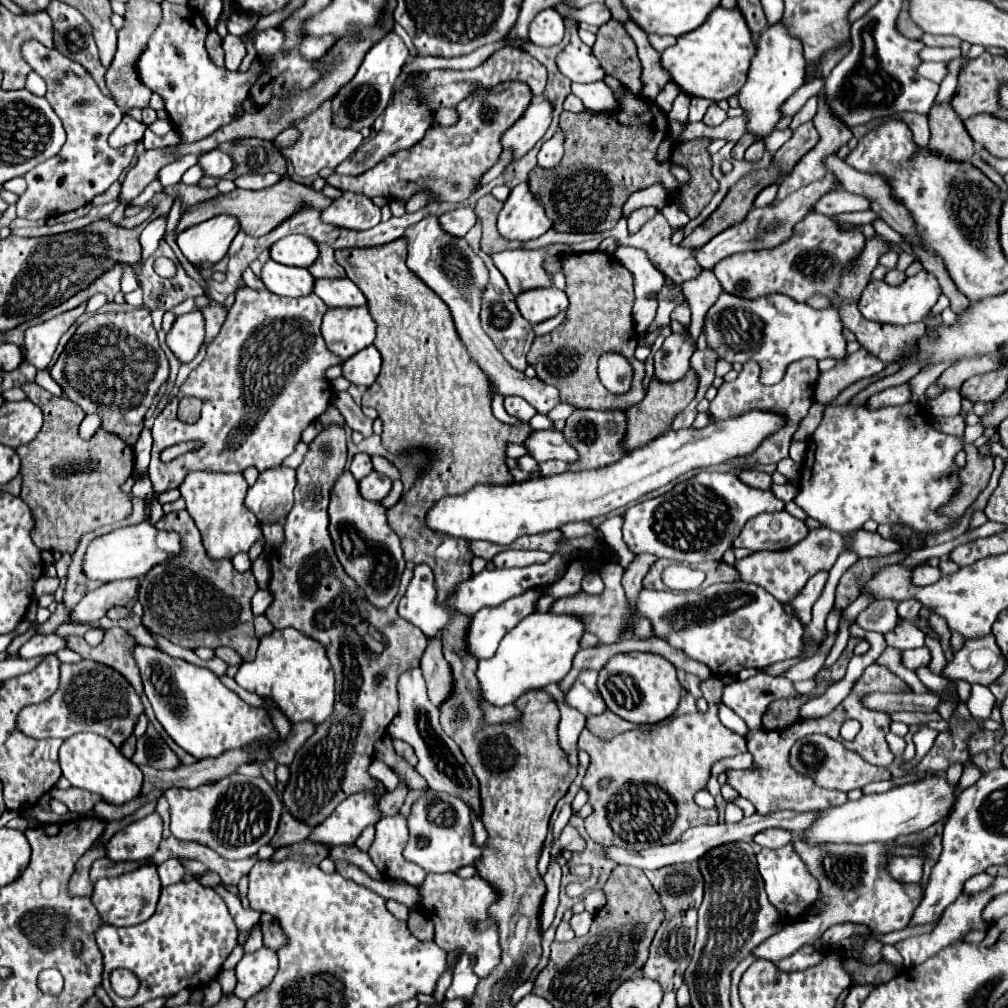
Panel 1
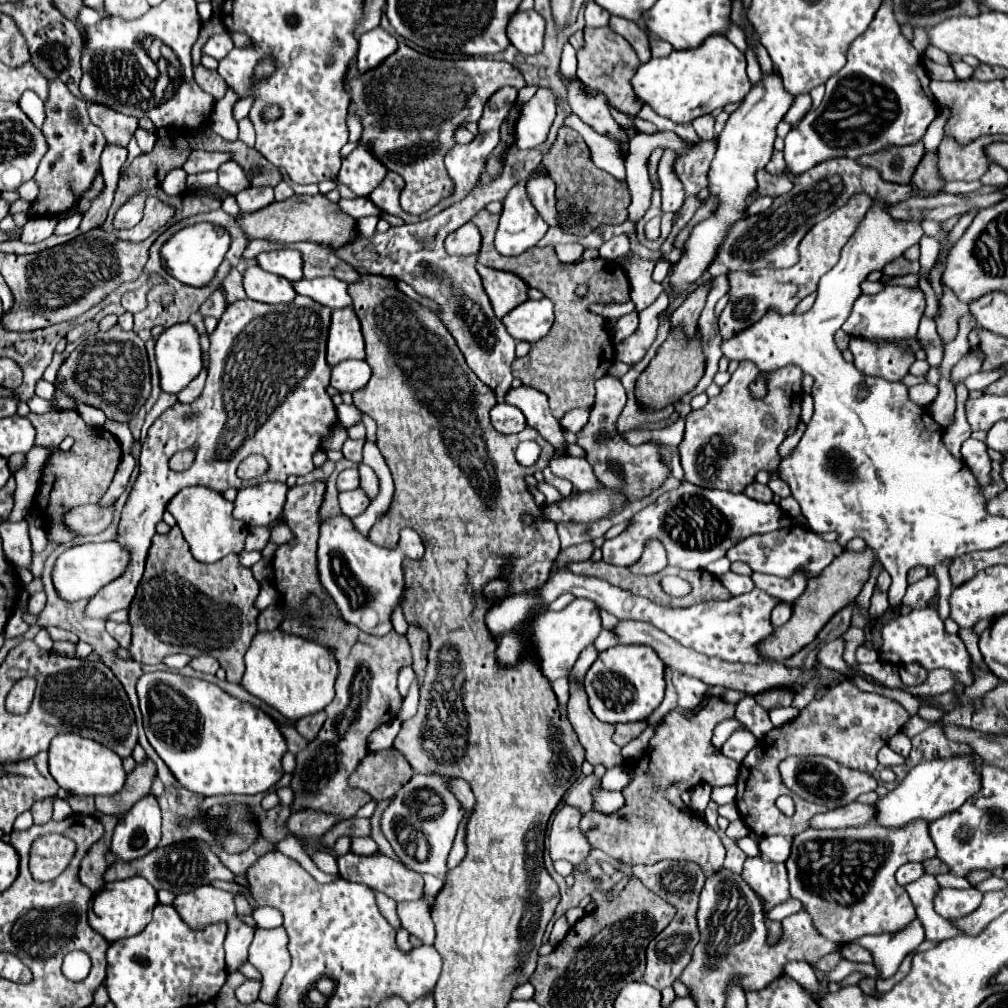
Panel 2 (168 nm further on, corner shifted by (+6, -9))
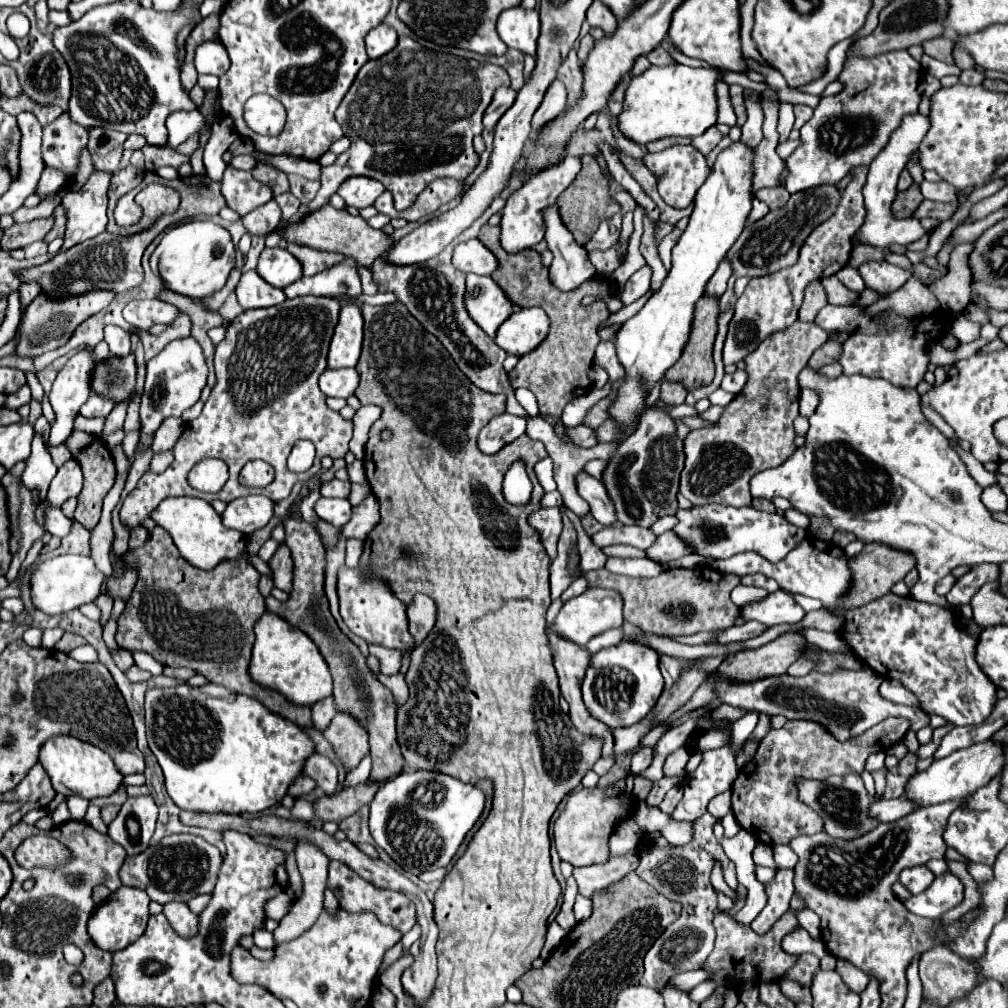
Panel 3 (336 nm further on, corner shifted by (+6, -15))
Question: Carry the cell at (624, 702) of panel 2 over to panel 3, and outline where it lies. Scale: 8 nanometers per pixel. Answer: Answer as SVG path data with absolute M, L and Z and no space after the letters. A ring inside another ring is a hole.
M620 642L612 648L600 650L596 656L590 658L590 666L586 670L586 678L582 682L582 696L588 712L604 722L610 728L628 728L630 724L638 724L656 704L660 698L660 692L664 690L664 676L660 672L660 654L648 646L642 644L632 644L632 642Z

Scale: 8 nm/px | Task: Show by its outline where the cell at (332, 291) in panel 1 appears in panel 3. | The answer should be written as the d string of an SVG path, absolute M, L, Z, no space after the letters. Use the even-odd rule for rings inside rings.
M346 258L342 264L336 264L316 276L300 278L294 284L286 286L284 294L288 298L312 294L312 296L328 296L334 300L356 302L356 298L362 294L360 278L356 274L356 262Z

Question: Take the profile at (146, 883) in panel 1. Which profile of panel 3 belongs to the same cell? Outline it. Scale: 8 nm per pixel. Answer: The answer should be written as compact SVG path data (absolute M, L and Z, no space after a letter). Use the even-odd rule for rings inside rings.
M120 886L116 892L104 900L104 904L98 904L88 920L88 934L92 936L94 944L102 950L116 952L126 946L130 946L134 940L138 940L148 924L150 918L150 900L146 892L140 892L140 888L130 888L130 886Z

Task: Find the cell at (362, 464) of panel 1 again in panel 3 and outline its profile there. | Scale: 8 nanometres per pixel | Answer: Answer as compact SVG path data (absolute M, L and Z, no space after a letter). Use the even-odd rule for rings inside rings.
M330 480L326 484L320 486L320 492L322 496L326 498L348 498L348 492L350 492L350 482L342 482L342 480Z

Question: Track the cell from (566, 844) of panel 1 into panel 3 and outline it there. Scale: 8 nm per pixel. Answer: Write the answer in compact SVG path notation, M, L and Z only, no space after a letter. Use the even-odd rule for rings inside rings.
M618 780L612 786L600 788L582 788L574 790L568 796L566 808L554 822L554 844L558 850L560 860L570 862L572 866L586 866L586 864L604 864L608 860L608 838L614 826L626 816L628 812L628 798L626 798L626 782Z

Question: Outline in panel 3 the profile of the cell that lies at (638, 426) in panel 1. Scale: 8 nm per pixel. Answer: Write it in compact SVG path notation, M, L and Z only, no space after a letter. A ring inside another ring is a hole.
M700 298L696 302L696 312L694 312L694 320L692 320L692 336L688 338L688 344L684 346L680 360L672 368L668 368L668 372L664 374L664 380L678 382L688 392L712 382L712 378L714 378L712 346L714 346L714 336L716 336L716 316L718 316L718 298Z

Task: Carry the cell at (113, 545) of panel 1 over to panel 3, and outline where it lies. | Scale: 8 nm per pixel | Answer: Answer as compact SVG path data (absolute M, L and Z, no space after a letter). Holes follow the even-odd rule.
M66 554L66 556L56 556L38 564L30 582L32 582L34 606L46 614L62 614L94 602L100 594L104 574L96 568L96 562L92 556Z

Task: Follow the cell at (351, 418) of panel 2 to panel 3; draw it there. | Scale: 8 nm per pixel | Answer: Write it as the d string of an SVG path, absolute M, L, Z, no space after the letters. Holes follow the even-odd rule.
M362 406L360 410L356 410L352 422L354 422L354 436L350 440L350 450L356 454L358 460L364 458L364 446L368 442L368 430L370 426L378 420L380 416L380 408L378 406Z

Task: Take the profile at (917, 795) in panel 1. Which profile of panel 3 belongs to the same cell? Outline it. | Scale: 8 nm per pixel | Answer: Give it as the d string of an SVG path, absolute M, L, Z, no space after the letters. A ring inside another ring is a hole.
M986 740L974 746L968 746L964 750L956 750L946 758L934 760L930 768L916 772L912 780L906 784L904 796L916 804L916 808L928 808L934 804L942 802L952 802L952 800L966 800L970 798L978 788L986 786L994 776L1002 772L1006 764L1006 752L1000 744Z

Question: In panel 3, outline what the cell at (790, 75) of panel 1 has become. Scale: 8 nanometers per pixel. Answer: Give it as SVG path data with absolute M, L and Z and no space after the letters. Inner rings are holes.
M736 140L718 154L710 176L700 186L694 198L694 212L690 216L690 222L678 244L672 248L672 268L660 290L654 292L644 308L628 322L624 322L618 330L614 344L618 350L618 360L626 370L626 378L618 398L610 406L610 414L624 428L630 426L640 410L646 406L646 394L650 392L652 384L660 380L664 372L680 358L690 334L694 304L704 294L706 282L712 278L712 274L720 266L720 260L724 260L726 252L732 248L746 226L754 198L752 180L754 148L744 144L742 140ZM640 376L646 378L646 392L638 384Z

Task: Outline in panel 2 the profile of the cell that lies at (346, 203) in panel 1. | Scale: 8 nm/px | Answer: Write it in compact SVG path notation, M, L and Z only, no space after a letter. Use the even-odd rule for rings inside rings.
M366 216L358 220L358 232L362 238L370 238L376 232L376 224L378 224L378 216Z

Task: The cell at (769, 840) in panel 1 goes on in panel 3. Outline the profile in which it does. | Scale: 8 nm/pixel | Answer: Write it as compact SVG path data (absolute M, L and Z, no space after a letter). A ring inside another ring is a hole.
M774 846L774 862L776 868L794 868L796 866L796 854L790 846Z

